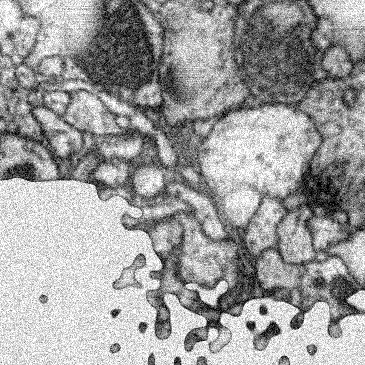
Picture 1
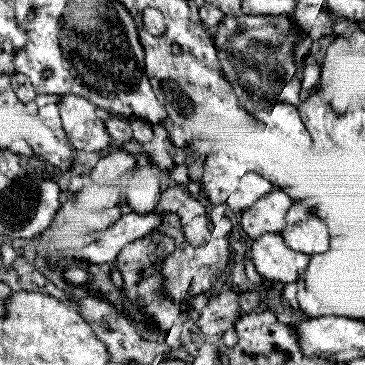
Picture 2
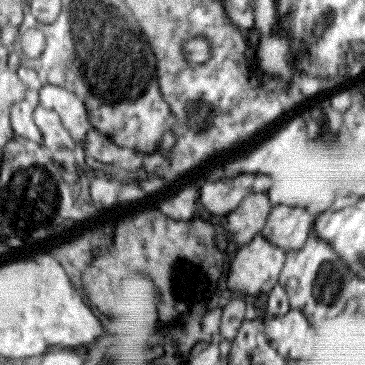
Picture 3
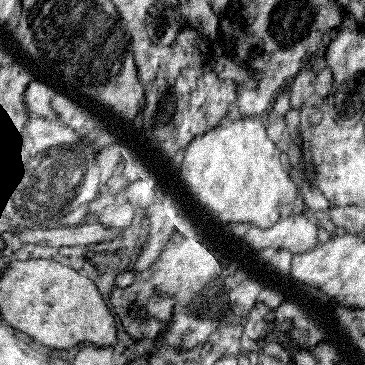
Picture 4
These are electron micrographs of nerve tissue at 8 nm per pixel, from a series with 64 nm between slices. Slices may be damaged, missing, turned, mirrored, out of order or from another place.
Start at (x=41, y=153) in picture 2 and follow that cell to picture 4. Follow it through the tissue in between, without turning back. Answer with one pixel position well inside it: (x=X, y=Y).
(x=39, y=96)

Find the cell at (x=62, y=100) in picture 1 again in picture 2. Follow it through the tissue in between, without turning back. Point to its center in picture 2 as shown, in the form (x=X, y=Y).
(x=49, y=115)

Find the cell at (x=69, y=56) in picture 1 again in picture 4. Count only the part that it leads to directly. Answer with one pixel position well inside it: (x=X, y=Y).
(x=67, y=43)

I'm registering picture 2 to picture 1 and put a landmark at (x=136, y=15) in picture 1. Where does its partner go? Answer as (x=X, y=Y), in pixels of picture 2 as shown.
(x=119, y=16)

